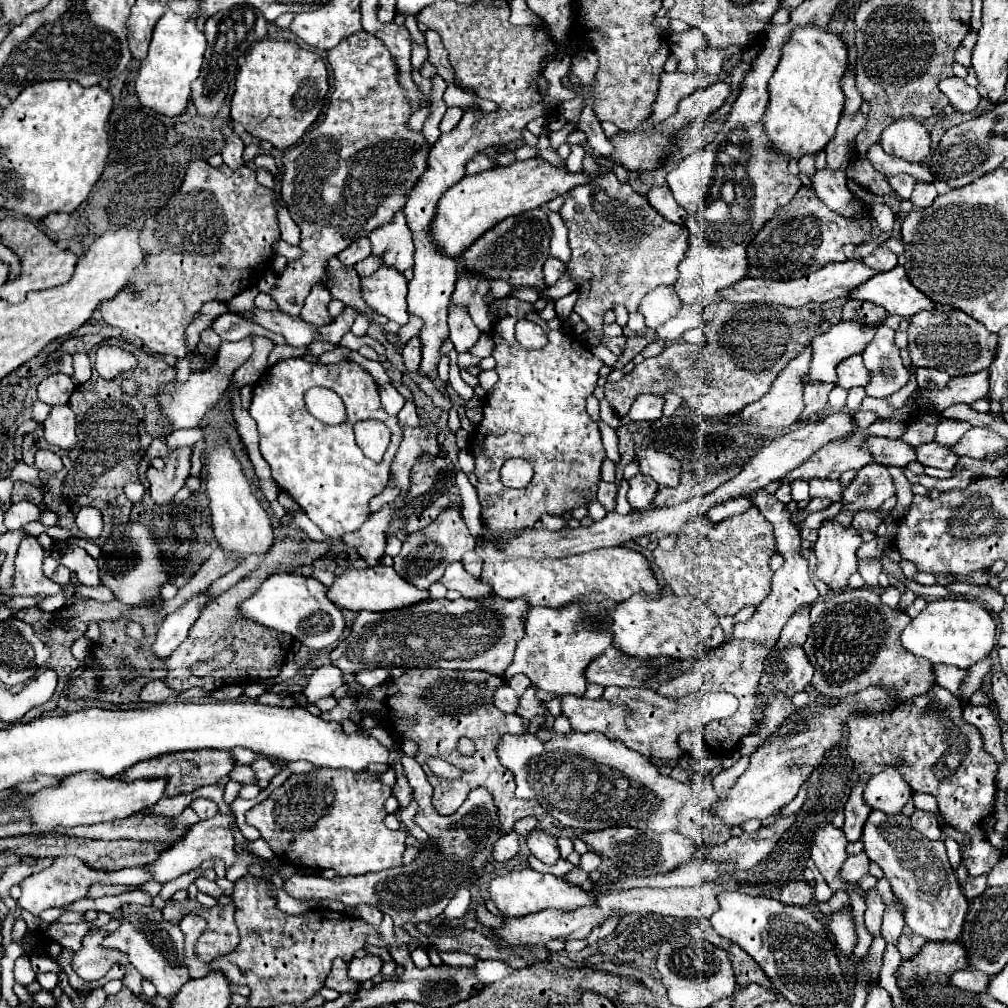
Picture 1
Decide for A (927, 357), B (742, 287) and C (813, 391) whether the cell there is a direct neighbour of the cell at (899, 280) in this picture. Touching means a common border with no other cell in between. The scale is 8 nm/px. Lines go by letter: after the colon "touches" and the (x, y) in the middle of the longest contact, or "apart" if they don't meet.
A: touches (920, 311)
B: touches (861, 283)
C: apart

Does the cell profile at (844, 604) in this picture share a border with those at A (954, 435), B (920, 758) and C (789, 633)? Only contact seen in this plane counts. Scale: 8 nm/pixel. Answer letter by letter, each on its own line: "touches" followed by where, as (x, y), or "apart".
A: apart
B: touches (916, 695)
C: touches (809, 625)

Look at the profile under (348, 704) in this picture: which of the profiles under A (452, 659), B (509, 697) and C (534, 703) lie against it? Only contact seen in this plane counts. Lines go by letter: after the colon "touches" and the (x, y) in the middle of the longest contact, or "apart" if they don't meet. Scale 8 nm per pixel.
A: touches (455, 670)
B: touches (497, 705)
C: touches (522, 716)

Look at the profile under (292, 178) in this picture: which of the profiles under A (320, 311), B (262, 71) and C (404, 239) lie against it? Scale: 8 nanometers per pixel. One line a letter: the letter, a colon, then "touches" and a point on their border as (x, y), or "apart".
A: touches (307, 297)
B: touches (311, 127)
C: touches (385, 224)

